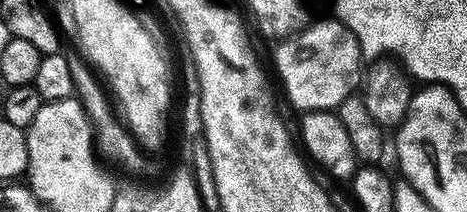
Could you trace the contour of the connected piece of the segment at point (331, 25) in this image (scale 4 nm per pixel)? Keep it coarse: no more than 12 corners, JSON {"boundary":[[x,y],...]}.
{"boundary":[[336,17],[273,54],[300,112],[336,111],[363,82],[359,40]]}

